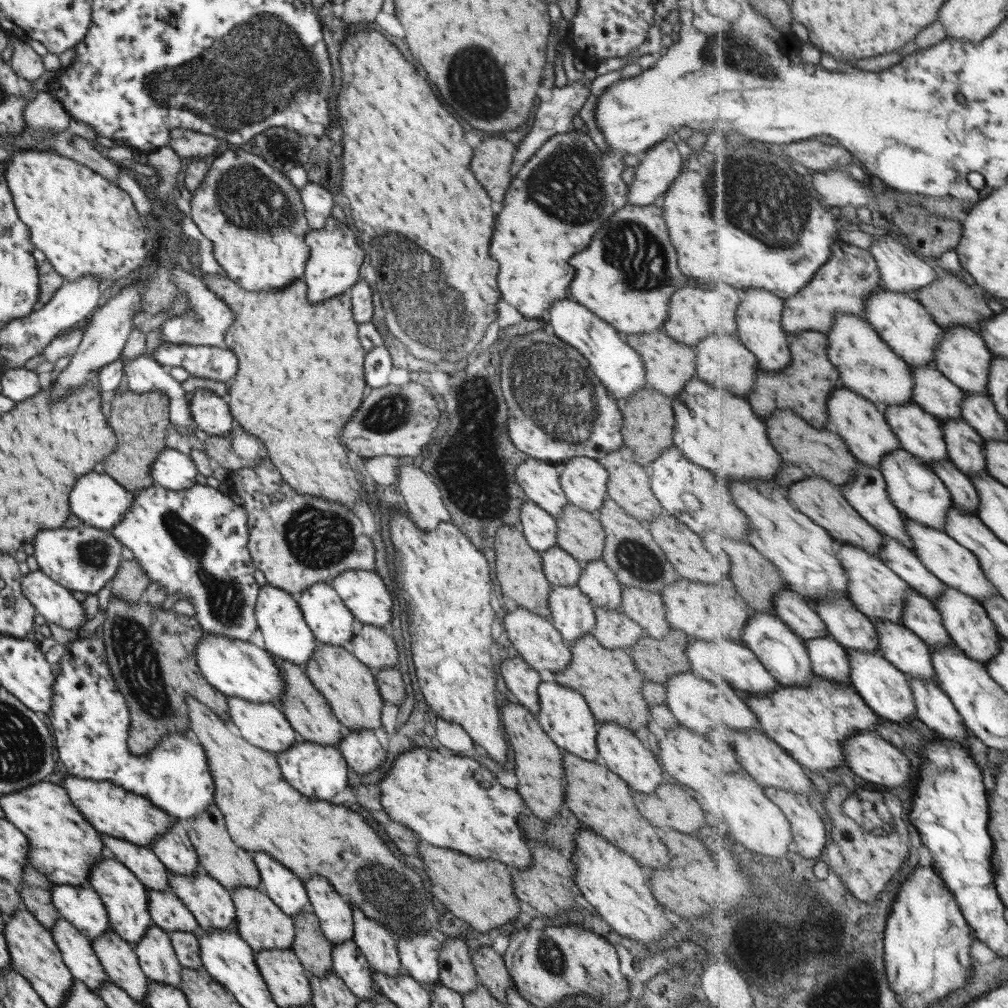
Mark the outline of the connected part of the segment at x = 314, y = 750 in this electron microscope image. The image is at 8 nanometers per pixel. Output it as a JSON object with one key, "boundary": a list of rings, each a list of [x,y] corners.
{"boundary":[[[298,739],[287,750],[277,752],[274,756],[283,779],[303,796],[327,802],[329,798],[333,798],[337,792],[341,792],[348,786],[346,762],[333,746],[319,746]]]}

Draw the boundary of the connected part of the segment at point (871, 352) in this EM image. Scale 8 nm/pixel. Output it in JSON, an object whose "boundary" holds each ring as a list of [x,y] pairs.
{"boundary":[[[839,312],[832,328],[833,330],[827,333],[831,344],[831,352],[828,351],[827,355],[839,369],[842,386],[861,394],[880,408],[905,406],[907,402],[914,402],[915,379],[912,367],[883,340],[866,318]]]}

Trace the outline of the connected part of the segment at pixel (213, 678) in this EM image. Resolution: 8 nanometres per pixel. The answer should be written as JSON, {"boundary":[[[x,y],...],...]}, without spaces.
{"boundary":[[[203,634],[195,646],[195,663],[207,683],[226,696],[278,706],[279,698],[285,692],[283,671],[265,649],[249,641]]]}

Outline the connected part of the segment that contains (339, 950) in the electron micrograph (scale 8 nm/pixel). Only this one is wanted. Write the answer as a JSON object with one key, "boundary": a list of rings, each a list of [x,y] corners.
{"boundary":[[[353,940],[331,946],[332,973],[349,988],[359,1000],[371,1001],[375,996],[372,970]]]}

